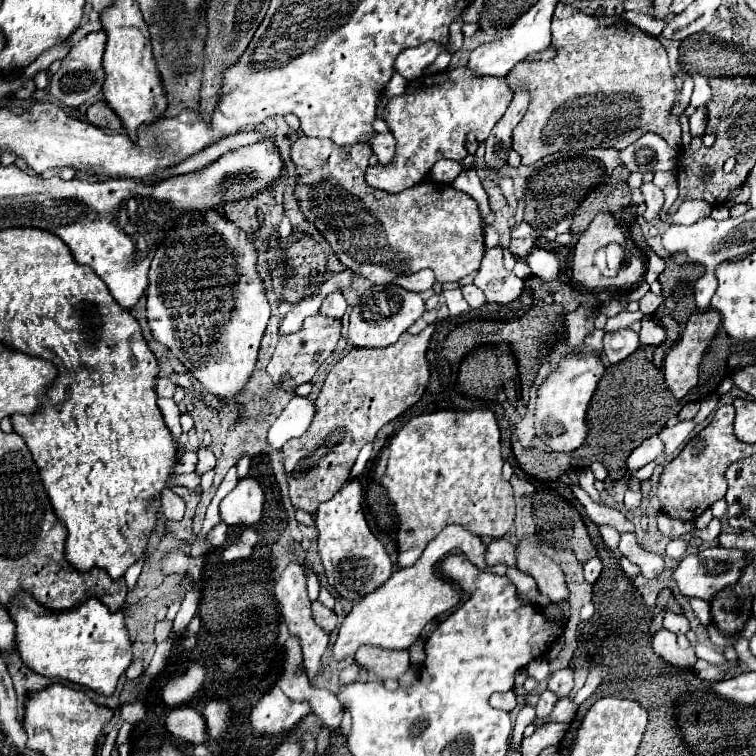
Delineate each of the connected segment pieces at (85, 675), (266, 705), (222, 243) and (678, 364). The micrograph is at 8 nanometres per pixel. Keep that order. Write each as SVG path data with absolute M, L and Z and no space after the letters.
M24 589L16 591L16 597L12 597L6 609L16 625L14 645L26 667L44 677L60 677L86 685L102 695L114 693L118 677L132 661L130 637L122 613L110 613L96 597L68 611L50 611Z
M274 685L252 709L250 725L252 733L270 735L290 731L300 719L310 713L310 705L302 701L294 701L282 693L278 685Z
M190 211L186 223L176 223L176 229L160 243L150 265L146 317L154 339L166 345L208 393L224 401L248 383L270 317L270 305L256 261L258 253L252 241L236 223L228 221L218 211Z
M706 309L706 311L696 311L690 315L686 329L682 333L682 339L676 341L676 345L668 351L666 359L664 359L664 377L666 377L666 387L670 389L670 393L676 399L682 399L696 383L698 383L698 365L708 349L708 345L712 343L712 339L716 337L716 331L720 327L720 315L714 309Z

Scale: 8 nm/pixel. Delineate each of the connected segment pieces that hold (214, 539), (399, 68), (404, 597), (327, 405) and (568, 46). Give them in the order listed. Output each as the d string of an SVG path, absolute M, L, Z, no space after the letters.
M220 521L220 523L208 533L208 541L210 541L214 547L222 547L222 545L226 543L226 529L228 529L228 525Z
M426 43L426 45L418 45L418 47L408 47L406 51L402 51L396 57L394 71L400 73L404 79L414 81L422 75L422 69L426 69L428 65L434 63L434 59L440 51L448 51L448 45L436 47L436 43Z
M448 525L436 539L432 539L422 553L422 557L404 569L398 569L390 575L390 579L380 585L376 591L368 593L364 599L354 603L344 623L340 625L338 639L334 643L334 657L344 659L352 657L360 645L376 645L384 649L408 649L420 635L422 627L432 621L438 613L450 611L458 605L462 593L458 587L444 579L438 571L438 565L444 557L452 553L464 553L480 571L490 571L502 576L506 573L506 565L488 567L484 561L486 545L478 535L472 535L468 529L460 525Z
M434 323L418 335L402 333L402 337L386 349L354 347L332 367L314 401L316 415L308 431L282 447L290 499L296 509L314 513L320 503L332 499L348 481L348 473L360 449L376 437L382 425L402 415L422 397L430 381L426 349L432 331Z
M564 3L556 5L552 31L552 45L558 49L558 55L552 61L518 63L508 75L512 89L526 85L532 95L526 115L514 129L512 149L520 153L522 165L532 165L556 151L578 151L588 147L614 147L622 151L650 131L662 135L672 145L676 143L676 149L680 147L680 121L670 115L678 99L678 89L668 67L668 55L656 37L622 21L622 17L590 17Z

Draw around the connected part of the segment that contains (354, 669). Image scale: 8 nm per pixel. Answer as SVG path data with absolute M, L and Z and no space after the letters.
M356 662L346 667L346 671L341 671L339 675L340 685L347 684L355 681L359 676L360 665Z

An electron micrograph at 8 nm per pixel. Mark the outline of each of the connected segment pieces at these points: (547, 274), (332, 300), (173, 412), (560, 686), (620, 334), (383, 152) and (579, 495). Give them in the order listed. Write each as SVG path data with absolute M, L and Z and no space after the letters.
M534 249L528 255L528 265L532 269L532 275L540 277L542 281L554 281L560 277L560 257L552 251L544 251L544 249Z
M336 289L336 291L332 291L332 293L324 299L320 313L322 313L322 315L330 315L330 317L334 317L334 319L342 319L342 315L346 313L346 307L348 307L348 305L346 305L342 293Z
M158 399L158 407L164 415L164 421L166 421L166 427L170 429L172 437L178 439L182 435L182 427L180 427L180 409L178 405L172 401L172 399Z
M564 667L556 671L554 675L550 675L548 679L548 689L554 691L558 697L568 697L572 687L574 687L574 669L572 667Z
M630 327L618 329L618 331L608 331L604 335L604 353L610 363L620 363L628 355L632 355L640 347L638 333L632 331Z
M372 133L368 139L368 145L372 147L374 155L380 163L390 163L394 157L394 137L390 133Z
M566 473L560 475L558 481L570 485L570 489L572 489L574 495L576 495L576 499L582 503L582 507L584 507L586 513L588 513L588 517L590 517L596 525L610 525L610 527L614 527L614 529L620 531L620 533L634 533L634 531L636 531L634 525L632 525L618 509L614 509L614 507L604 507L604 505L594 503L594 501L588 497L586 491L582 491L578 485L570 483L570 479L568 479Z

